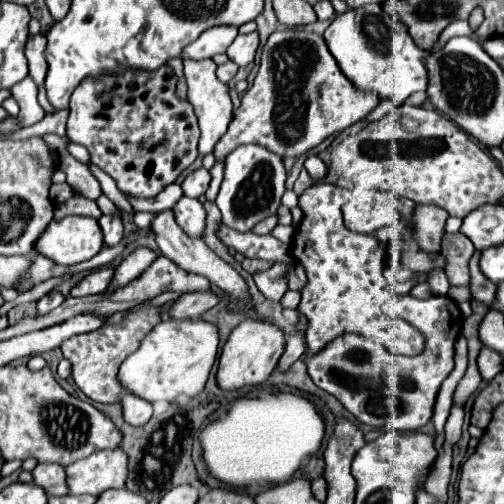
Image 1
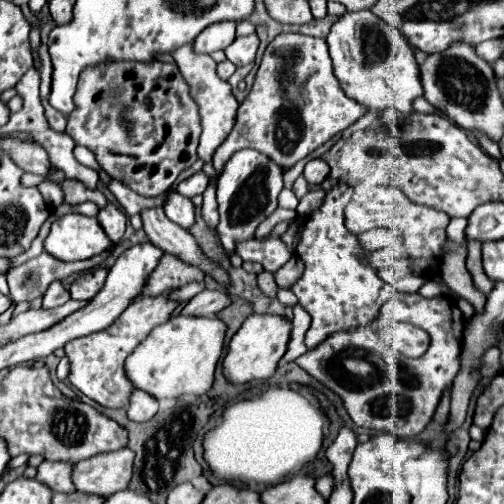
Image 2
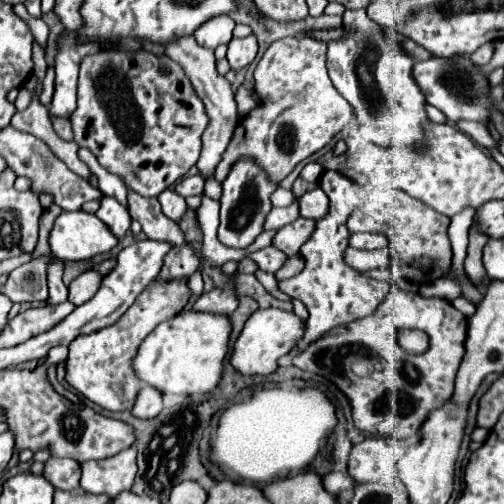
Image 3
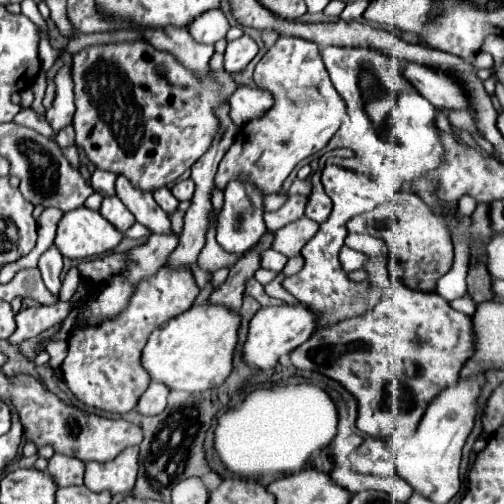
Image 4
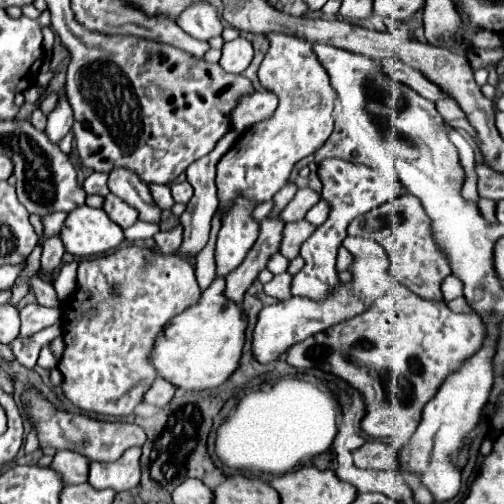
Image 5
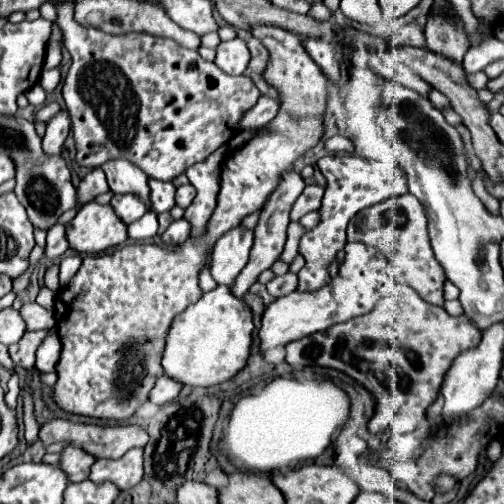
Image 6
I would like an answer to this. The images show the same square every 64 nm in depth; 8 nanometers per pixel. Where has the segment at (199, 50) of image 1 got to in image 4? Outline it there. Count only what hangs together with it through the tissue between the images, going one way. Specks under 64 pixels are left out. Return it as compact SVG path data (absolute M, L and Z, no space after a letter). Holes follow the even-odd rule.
M214 8L214 10L198 14L196 20L192 20L188 24L186 30L190 32L190 36L194 40L198 40L202 44L214 44L226 36L228 28L230 28L228 18L222 14L222 10Z

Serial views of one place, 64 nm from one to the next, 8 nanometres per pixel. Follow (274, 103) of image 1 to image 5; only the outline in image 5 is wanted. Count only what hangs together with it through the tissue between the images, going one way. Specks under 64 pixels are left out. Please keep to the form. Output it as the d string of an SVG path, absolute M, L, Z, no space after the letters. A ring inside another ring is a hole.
M268 32L268 54L258 70L262 86L276 92L280 104L270 120L248 130L230 152L218 162L216 186L220 198L220 220L234 206L236 198L248 198L254 206L272 200L288 182L294 164L316 152L334 128L334 88L322 64L312 56L312 46L296 36Z

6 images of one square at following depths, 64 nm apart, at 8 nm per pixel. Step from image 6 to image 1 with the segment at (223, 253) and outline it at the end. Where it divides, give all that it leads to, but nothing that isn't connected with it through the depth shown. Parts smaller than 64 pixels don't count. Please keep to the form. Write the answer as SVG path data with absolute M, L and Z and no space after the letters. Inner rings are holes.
M256 144L236 148L224 162L224 180L216 198L216 206L222 214L222 224L238 232L250 232L260 220L276 214L280 198L284 194L284 180L286 170L280 156Z

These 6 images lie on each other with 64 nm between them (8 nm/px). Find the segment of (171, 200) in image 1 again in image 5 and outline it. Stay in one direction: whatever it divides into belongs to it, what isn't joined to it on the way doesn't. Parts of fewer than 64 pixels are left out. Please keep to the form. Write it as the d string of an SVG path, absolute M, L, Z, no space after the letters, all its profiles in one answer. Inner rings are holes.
M92 172L92 174L84 180L82 188L84 188L88 194L102 194L102 196L108 196L106 180L108 180L108 176L106 176L104 172Z

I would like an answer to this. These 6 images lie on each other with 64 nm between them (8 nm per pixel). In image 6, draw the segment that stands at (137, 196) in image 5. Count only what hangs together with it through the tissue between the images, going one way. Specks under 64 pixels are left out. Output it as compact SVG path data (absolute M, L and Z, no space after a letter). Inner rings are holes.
M108 160L102 166L106 178L108 178L108 186L110 190L114 190L116 194L136 194L140 196L140 200L148 204L148 176L132 162L128 160Z

